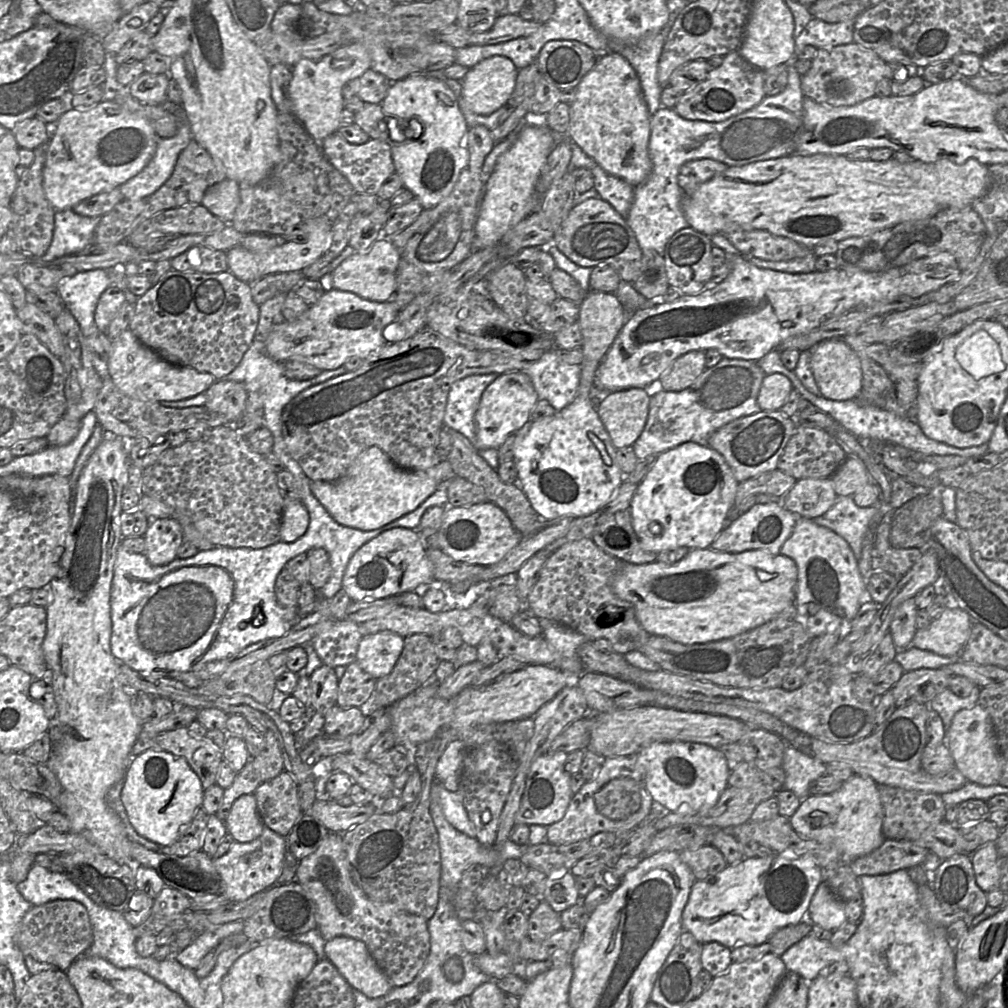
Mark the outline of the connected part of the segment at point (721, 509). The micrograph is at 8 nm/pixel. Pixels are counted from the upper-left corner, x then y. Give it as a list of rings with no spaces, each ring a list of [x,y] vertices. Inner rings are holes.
[[[685,442],[659,454],[651,470],[638,485],[629,507],[632,526],[642,549],[658,554],[664,550],[678,547],[709,548],[724,529],[724,521],[733,507],[738,485],[739,483],[724,457],[710,446]],[[653,522],[661,526],[661,532],[658,535],[651,531],[651,523]]]

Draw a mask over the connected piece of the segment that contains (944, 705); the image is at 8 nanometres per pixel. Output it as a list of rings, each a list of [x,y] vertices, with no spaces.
[[[976,685],[969,696],[962,698],[949,688],[946,688],[929,702],[930,708],[940,715],[945,728],[945,734],[957,712],[963,709],[971,709],[978,704],[980,690],[981,687]]]

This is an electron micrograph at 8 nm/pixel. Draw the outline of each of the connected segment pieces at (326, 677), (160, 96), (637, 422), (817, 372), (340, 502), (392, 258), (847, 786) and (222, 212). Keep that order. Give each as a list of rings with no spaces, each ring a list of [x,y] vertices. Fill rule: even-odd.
[[[323,664],[309,676],[311,681],[310,707],[326,715],[335,704],[338,693],[338,679],[332,667]]]
[[[144,72],[128,86],[130,94],[138,101],[147,104],[162,104],[167,100],[170,76]]]
[[[643,388],[608,393],[597,414],[616,449],[631,446],[642,433],[649,412],[650,396]]]
[[[831,338],[811,348],[811,370],[821,396],[835,401],[856,400],[863,373],[857,353],[842,338]]]
[[[378,447],[362,451],[346,473],[335,481],[312,481],[310,489],[333,519],[341,525],[371,531],[397,520],[418,508],[437,486],[456,475],[447,459],[425,471],[396,466]]]
[[[380,237],[368,249],[350,255],[330,276],[326,275],[320,280],[325,281],[330,288],[352,292],[363,299],[388,301],[396,292],[396,271],[401,257],[401,250],[387,237]]]
[[[854,774],[833,793],[807,796],[789,819],[802,839],[833,844],[841,855],[841,861],[849,863],[883,844],[886,840],[882,832],[883,818],[878,784],[871,778]]]
[[[225,179],[207,188],[201,204],[224,223],[230,224],[240,201],[240,185]]]

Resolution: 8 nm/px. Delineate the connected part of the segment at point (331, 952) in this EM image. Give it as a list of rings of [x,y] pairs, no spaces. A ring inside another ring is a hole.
[[[337,936],[325,942],[324,952],[351,987],[367,997],[381,997],[392,989],[363,941]]]

